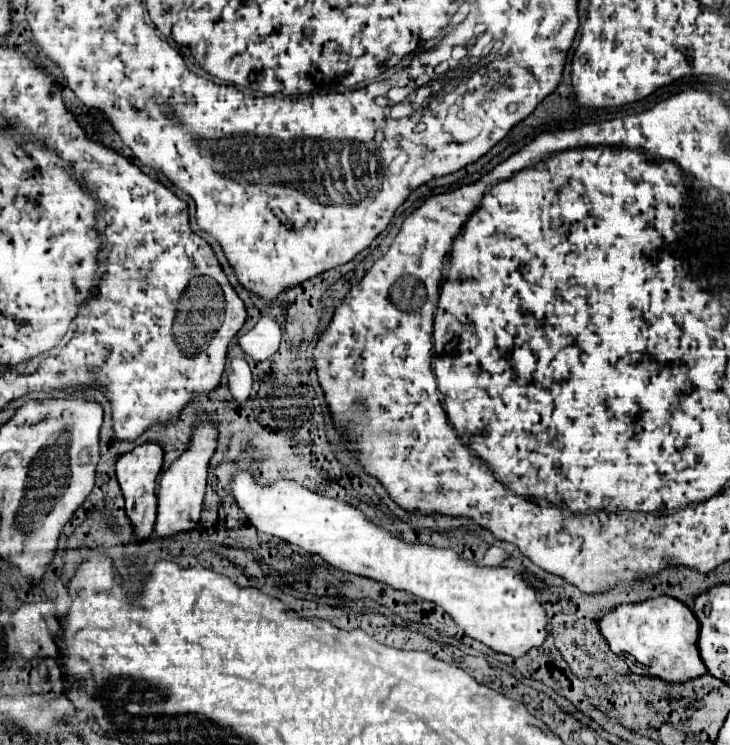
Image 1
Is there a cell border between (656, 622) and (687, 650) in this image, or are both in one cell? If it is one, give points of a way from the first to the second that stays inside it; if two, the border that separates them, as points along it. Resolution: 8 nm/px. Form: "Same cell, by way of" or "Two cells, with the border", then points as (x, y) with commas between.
Same cell, by way of (667, 642)

